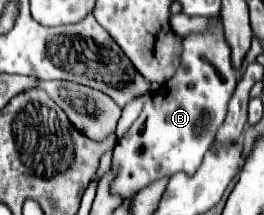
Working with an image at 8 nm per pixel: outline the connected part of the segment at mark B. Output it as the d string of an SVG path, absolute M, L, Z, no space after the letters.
M213 17L205 33L185 35L181 65L175 75L147 99L143 113L115 147L113 169L117 169L117 179L113 179L113 193L129 197L165 175L197 171L215 139L217 127L227 115L227 103L237 79L239 71L231 63L231 49L223 35L221 17Z

